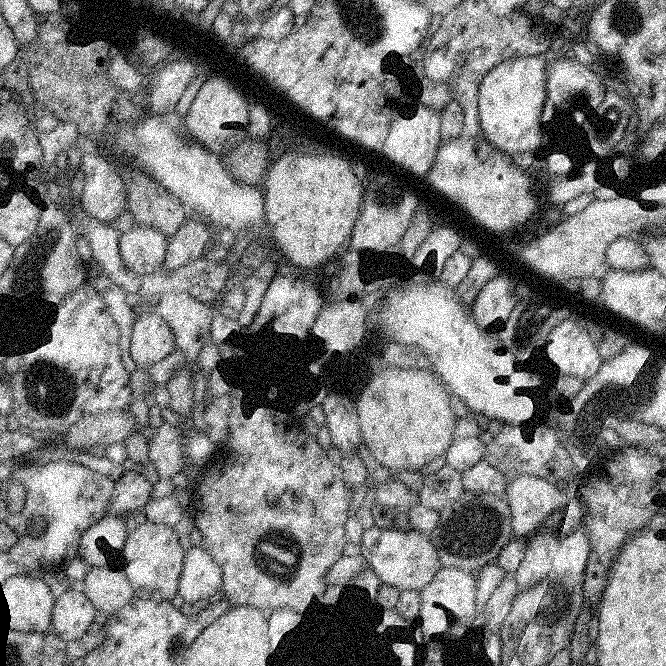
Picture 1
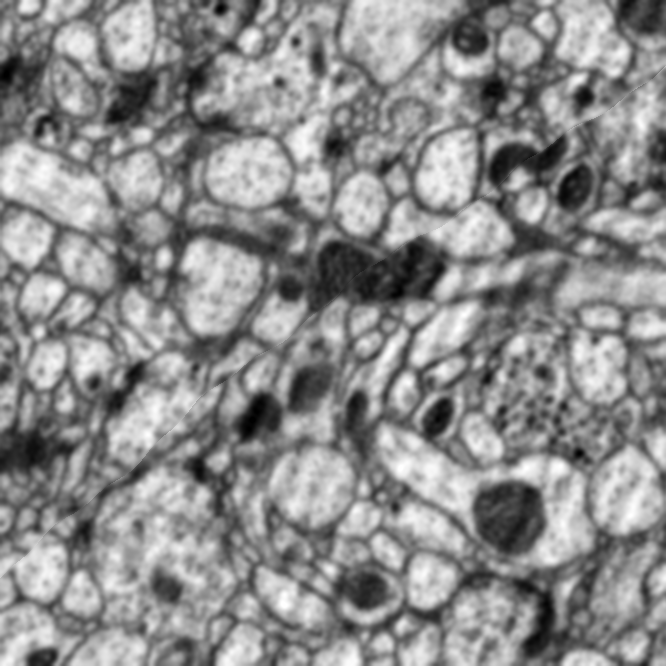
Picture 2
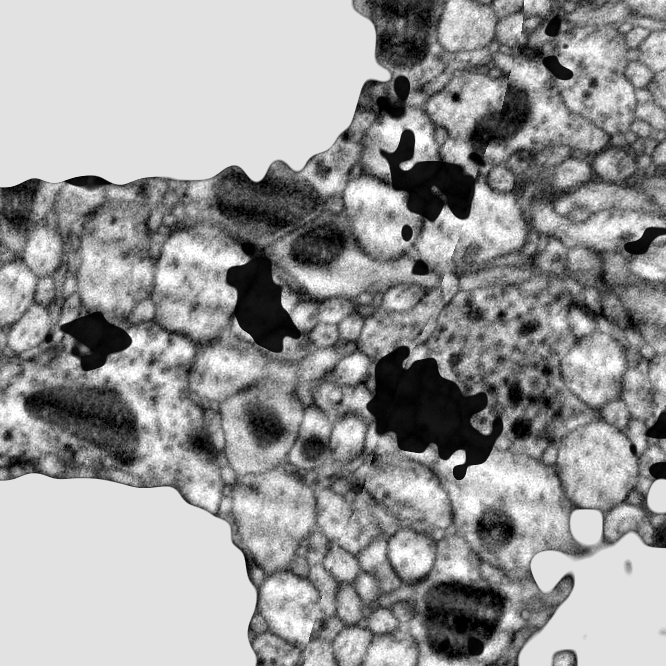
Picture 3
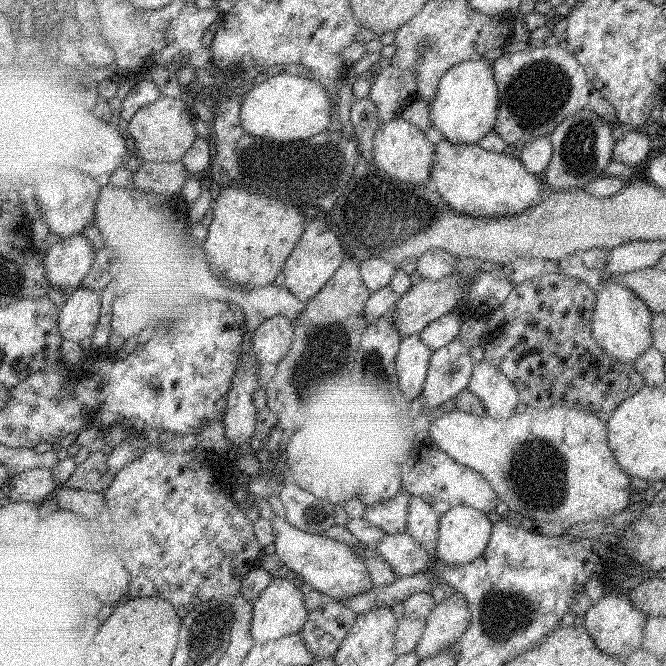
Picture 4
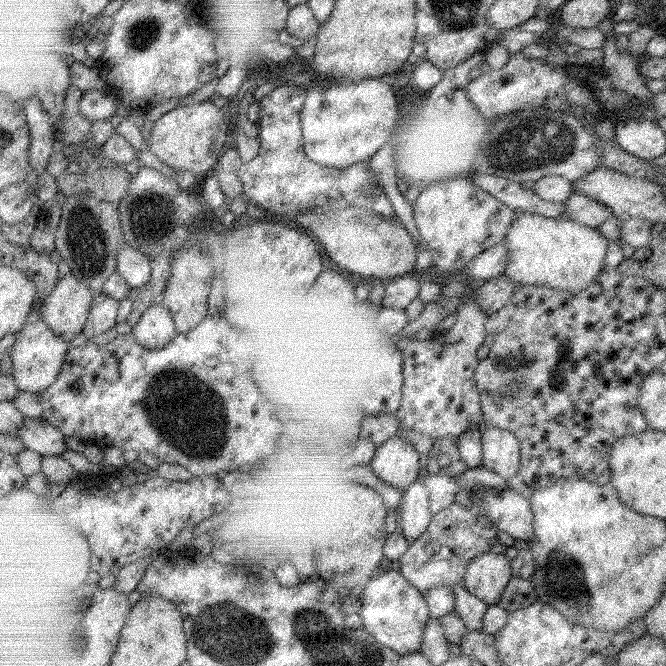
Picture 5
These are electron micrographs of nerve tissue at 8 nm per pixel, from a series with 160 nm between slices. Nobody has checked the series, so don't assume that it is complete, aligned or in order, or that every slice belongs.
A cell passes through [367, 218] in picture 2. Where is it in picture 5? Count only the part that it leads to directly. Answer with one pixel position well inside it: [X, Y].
[457, 221]

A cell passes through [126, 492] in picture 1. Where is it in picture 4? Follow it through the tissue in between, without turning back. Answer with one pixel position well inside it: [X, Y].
[33, 487]

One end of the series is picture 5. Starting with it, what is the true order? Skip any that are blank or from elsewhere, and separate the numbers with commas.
5, 3, 4, 2, 1

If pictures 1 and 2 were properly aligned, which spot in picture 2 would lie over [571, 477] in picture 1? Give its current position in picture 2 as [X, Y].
[462, 552]

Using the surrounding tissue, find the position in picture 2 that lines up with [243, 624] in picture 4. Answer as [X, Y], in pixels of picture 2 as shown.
[214, 661]

